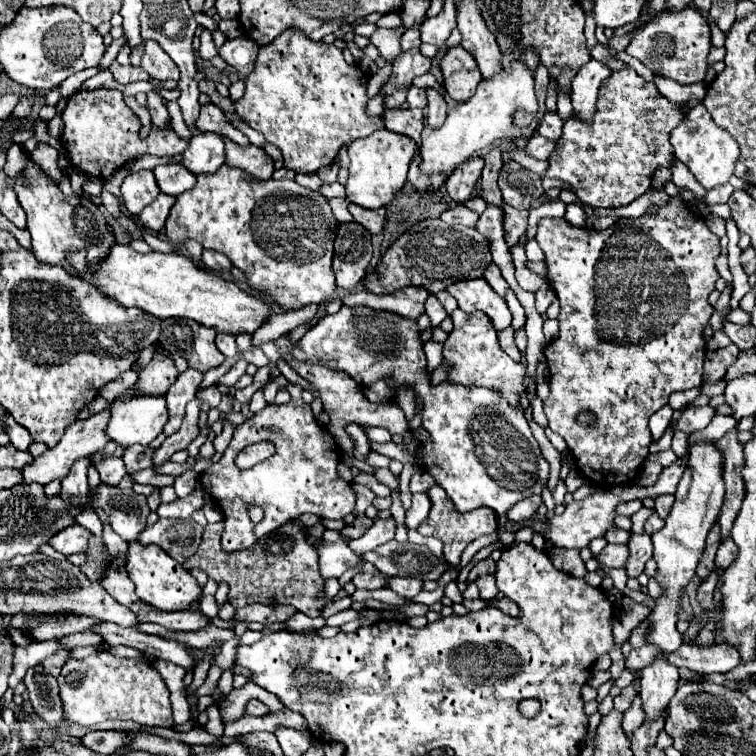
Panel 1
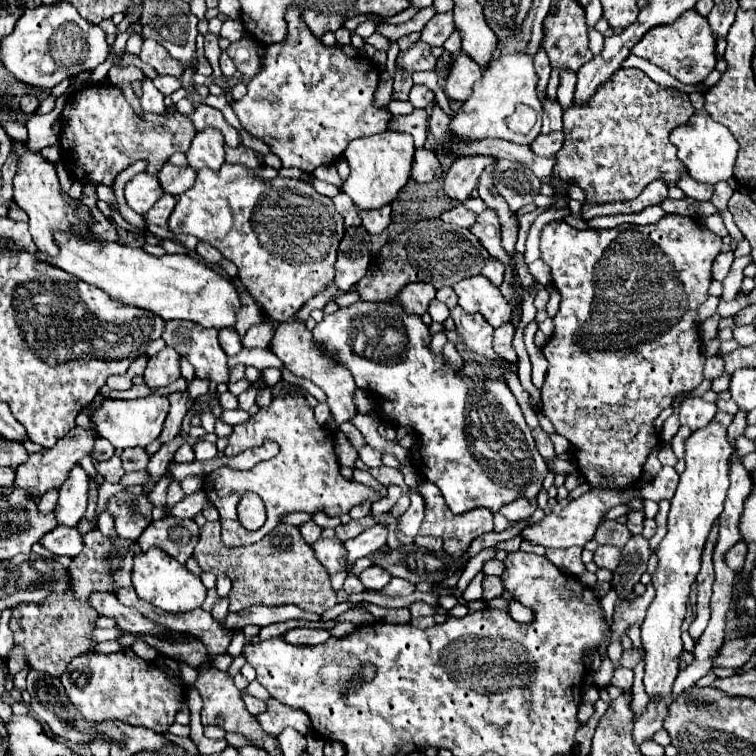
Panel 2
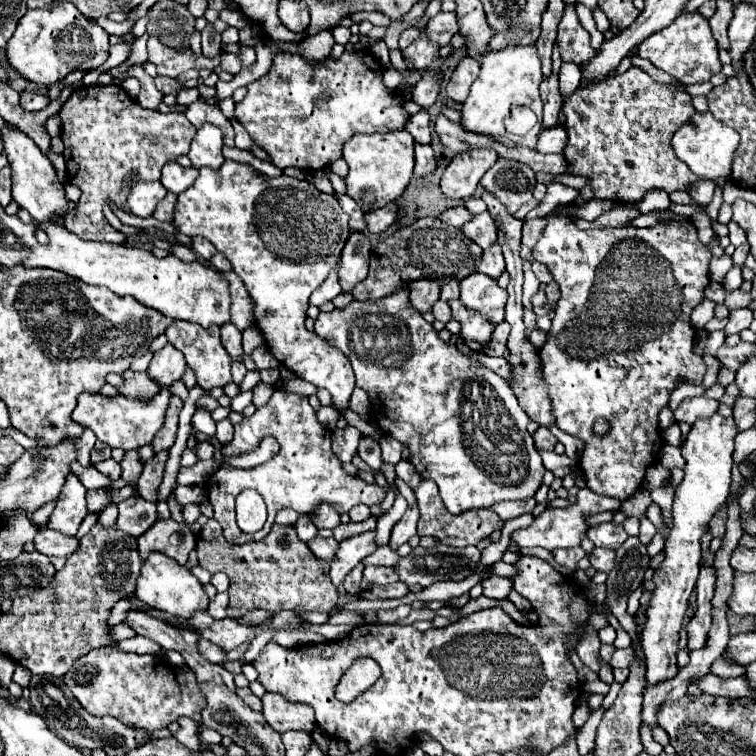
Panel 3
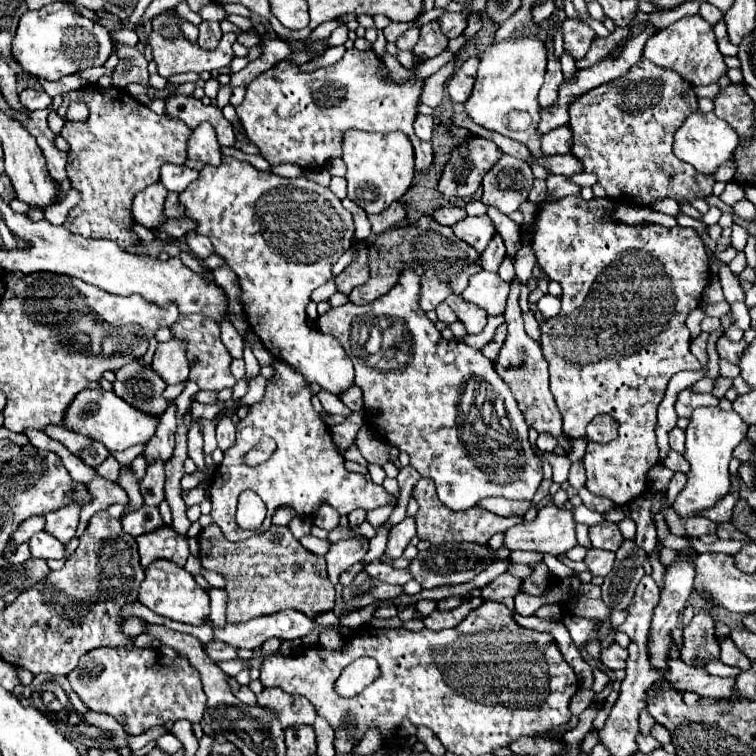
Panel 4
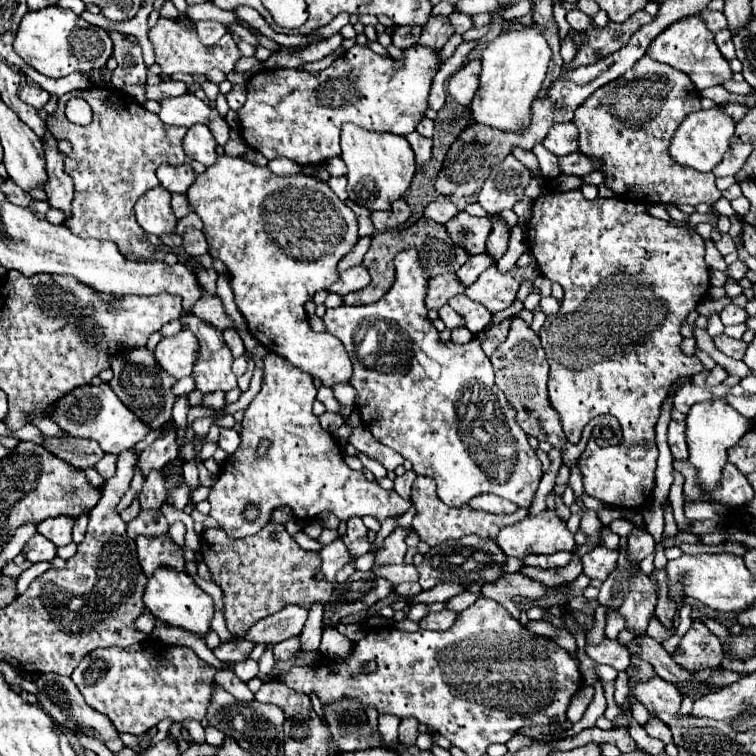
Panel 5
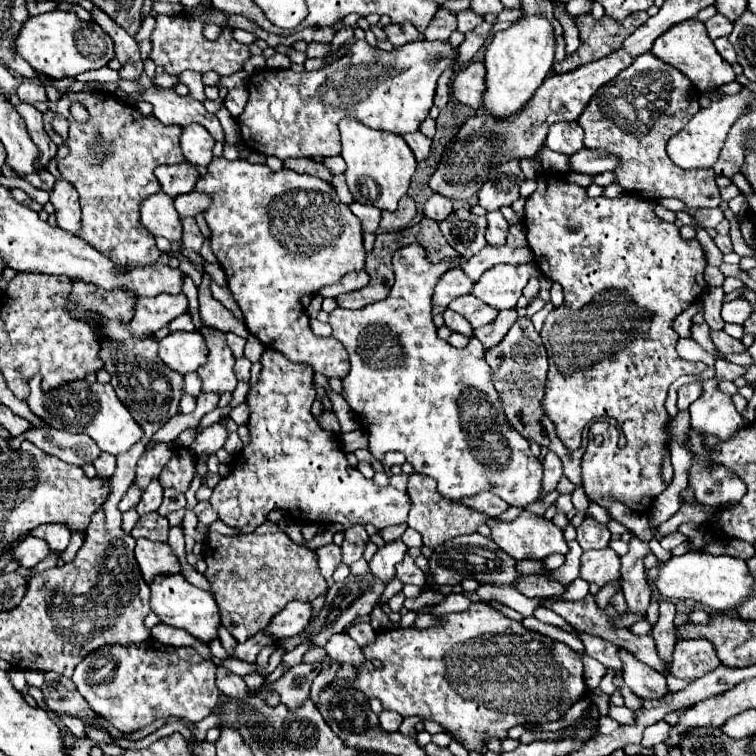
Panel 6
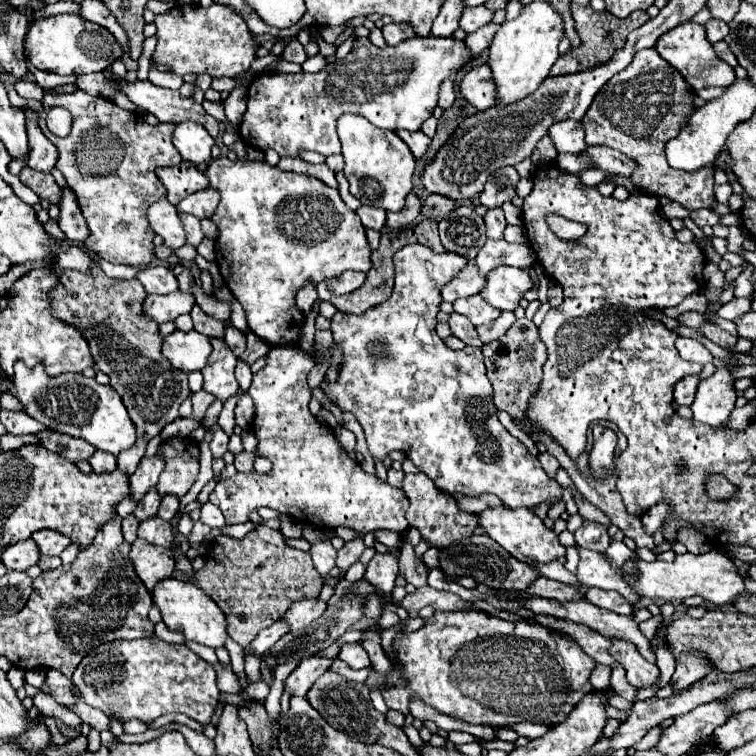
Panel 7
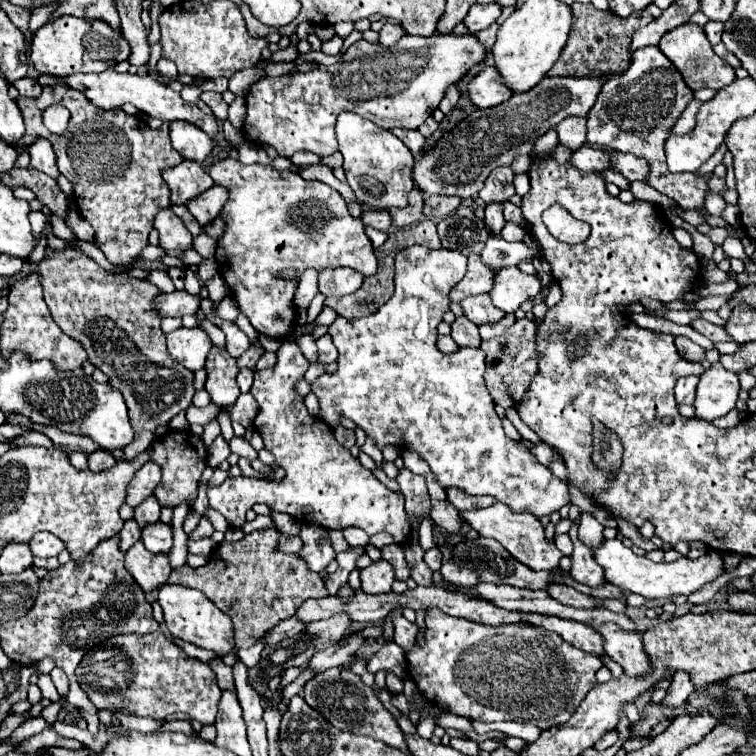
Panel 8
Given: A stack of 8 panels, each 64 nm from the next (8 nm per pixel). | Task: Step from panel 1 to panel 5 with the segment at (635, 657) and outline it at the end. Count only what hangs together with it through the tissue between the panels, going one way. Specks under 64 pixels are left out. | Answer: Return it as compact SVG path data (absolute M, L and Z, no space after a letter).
M602 640L598 646L586 644L586 654L598 662L598 664L608 664L614 670L626 670L630 662L630 652L626 646L618 644L616 640Z

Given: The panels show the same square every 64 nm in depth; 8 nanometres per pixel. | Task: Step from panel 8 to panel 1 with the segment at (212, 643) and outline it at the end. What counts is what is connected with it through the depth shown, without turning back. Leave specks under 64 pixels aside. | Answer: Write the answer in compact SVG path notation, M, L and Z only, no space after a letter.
M130 542L128 548L128 560L126 560L126 570L130 580L136 586L136 594L142 602L158 608L158 610L186 610L188 604L196 598L200 598L202 590L198 586L198 582L190 576L190 572L186 572L182 568L182 564L178 564L174 558L166 556L166 552L162 552L162 548L154 546L154 544L140 544L140 542Z

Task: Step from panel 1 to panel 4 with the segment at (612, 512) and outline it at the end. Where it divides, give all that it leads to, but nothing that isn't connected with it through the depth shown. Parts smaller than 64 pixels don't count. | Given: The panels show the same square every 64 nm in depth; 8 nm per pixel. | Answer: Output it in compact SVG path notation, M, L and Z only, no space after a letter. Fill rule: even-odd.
M582 488L580 490L580 498L582 498L582 504L586 506L586 508L590 508L590 510L596 510L596 512L608 512L610 508L616 508L616 504L612 502L612 500L608 500L608 498L602 498L602 496L596 496L596 494L592 494L592 492L588 492L586 488ZM554 504L544 506L534 522L516 524L504 534L504 546L508 550L536 550L558 556L576 546L576 522L572 510L562 510Z

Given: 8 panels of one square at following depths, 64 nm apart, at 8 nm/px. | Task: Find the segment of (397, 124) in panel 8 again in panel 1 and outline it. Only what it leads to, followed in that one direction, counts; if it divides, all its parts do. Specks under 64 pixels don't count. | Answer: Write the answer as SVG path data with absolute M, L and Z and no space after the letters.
M294 30L284 32L284 34L282 34L282 36L278 36L278 40L274 40L272 44L260 46L258 58L256 58L256 62L254 62L254 70L252 70L250 74L246 74L246 76L244 76L244 84L246 84L244 96L236 102L236 112L238 112L238 116L240 116L248 126L252 126L254 130L262 132L262 134L264 134L264 138L266 138L266 142L276 144L276 146L280 148L282 156L284 156L284 166L286 166L286 168L290 168L290 170L294 170L296 174L314 174L314 172L318 172L318 168L322 168L322 166L326 166L326 164L332 164L332 162L336 160L340 146L350 144L350 142L352 142L352 140L356 140L356 138L370 136L372 132L376 132L376 130L382 130L382 128L384 128L384 124L382 124L382 118L380 118L380 116L376 116L376 118L374 118L374 116L368 116L368 114L364 112L366 102L368 102L368 98L366 98L366 80L364 80L364 74L358 70L358 66L348 66L348 64L346 64L346 60L344 60L344 56L342 56L342 50L338 50L334 44L326 44L326 42L312 42L312 40L308 40L306 36L302 36L300 32L294 32Z

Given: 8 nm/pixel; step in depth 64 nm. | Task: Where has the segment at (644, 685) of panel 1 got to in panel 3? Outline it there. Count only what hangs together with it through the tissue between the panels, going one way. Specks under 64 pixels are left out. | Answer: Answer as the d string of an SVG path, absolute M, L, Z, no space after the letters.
M714 414L706 420L696 420L692 426L682 456L686 460L684 480L676 488L674 506L672 506L672 528L664 542L664 562L654 570L654 596L646 610L646 622L642 626L642 648L646 654L646 686L656 686L666 680L672 680L678 674L676 654L680 652L680 628L684 614L688 610L688 598L694 590L700 570L700 538L708 532L710 520L724 506L730 484L732 484L732 452L734 452L736 426L732 418Z

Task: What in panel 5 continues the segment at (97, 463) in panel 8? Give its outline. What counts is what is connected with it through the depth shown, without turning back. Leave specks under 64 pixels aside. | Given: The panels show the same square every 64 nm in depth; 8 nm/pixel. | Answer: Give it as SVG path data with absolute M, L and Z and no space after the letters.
M106 454L96 466L94 466L96 470L98 470L98 474L104 478L104 480L108 480L110 476L114 476L114 468L116 468L116 456L114 454Z

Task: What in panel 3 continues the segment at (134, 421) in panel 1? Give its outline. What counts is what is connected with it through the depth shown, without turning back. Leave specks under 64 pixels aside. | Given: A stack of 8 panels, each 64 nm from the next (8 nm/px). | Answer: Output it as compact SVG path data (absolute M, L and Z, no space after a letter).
M162 388L160 394L156 394L150 400L138 400L138 398L106 398L100 394L88 394L84 392L78 398L78 406L74 408L72 418L94 430L98 440L110 444L110 448L122 448L122 450L132 450L140 448L144 444L150 444L158 430L162 428L162 420L168 408L170 392L168 388Z

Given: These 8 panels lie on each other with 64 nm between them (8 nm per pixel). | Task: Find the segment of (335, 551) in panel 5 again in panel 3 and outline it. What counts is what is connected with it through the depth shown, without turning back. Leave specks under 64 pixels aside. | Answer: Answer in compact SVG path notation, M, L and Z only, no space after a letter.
M364 532L352 538L346 538L340 542L340 548L336 552L336 560L330 566L330 580L336 588L342 586L346 574L368 554L372 554L378 546L376 546L376 532Z

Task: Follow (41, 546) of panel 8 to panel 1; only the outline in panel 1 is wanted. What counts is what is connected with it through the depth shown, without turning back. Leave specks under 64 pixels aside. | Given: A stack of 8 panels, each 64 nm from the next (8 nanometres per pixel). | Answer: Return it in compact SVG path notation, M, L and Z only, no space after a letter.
M88 458L76 460L76 462L72 464L68 476L62 480L62 496L72 498L72 502L74 502L76 506L86 502L86 492L90 490L88 478L86 478L88 466L90 466L90 460L88 460Z

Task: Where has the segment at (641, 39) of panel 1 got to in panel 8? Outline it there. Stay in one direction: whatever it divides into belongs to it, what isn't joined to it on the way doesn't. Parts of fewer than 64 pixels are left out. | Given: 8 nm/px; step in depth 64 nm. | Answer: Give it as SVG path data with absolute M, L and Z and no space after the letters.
M686 22L686 24L670 30L666 36L662 36L662 40L660 40L658 46L660 46L662 54L678 68L678 72L682 74L682 78L686 80L686 84L692 90L700 90L700 88L720 90L720 88L724 88L724 86L728 86L730 82L736 80L734 68L714 54L712 44L708 42L702 26Z

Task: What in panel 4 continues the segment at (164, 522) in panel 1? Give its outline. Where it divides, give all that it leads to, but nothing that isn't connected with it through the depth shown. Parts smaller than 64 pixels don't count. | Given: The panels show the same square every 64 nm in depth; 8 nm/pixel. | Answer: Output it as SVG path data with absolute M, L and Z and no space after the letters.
M162 526L158 532L142 534L136 538L136 542L144 568L156 558L166 558L178 566L184 566L186 558L190 556L188 534L178 534L172 526Z

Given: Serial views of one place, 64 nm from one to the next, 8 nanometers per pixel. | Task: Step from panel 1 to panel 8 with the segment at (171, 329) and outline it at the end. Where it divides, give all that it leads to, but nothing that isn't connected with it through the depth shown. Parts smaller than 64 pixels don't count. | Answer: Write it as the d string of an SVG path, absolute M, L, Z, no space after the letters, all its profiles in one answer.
M212 346L206 360L206 390L212 396L212 402L220 406L234 404L240 396L240 388L236 384L236 358L232 358L226 348Z

